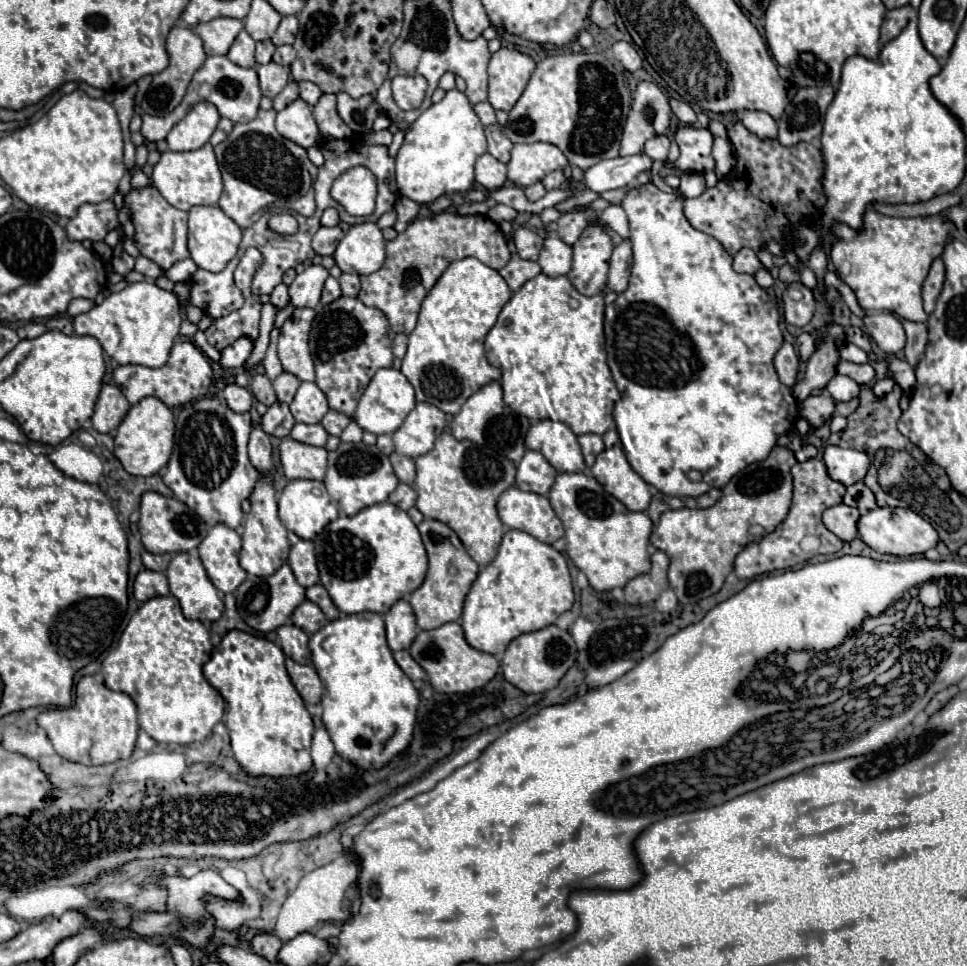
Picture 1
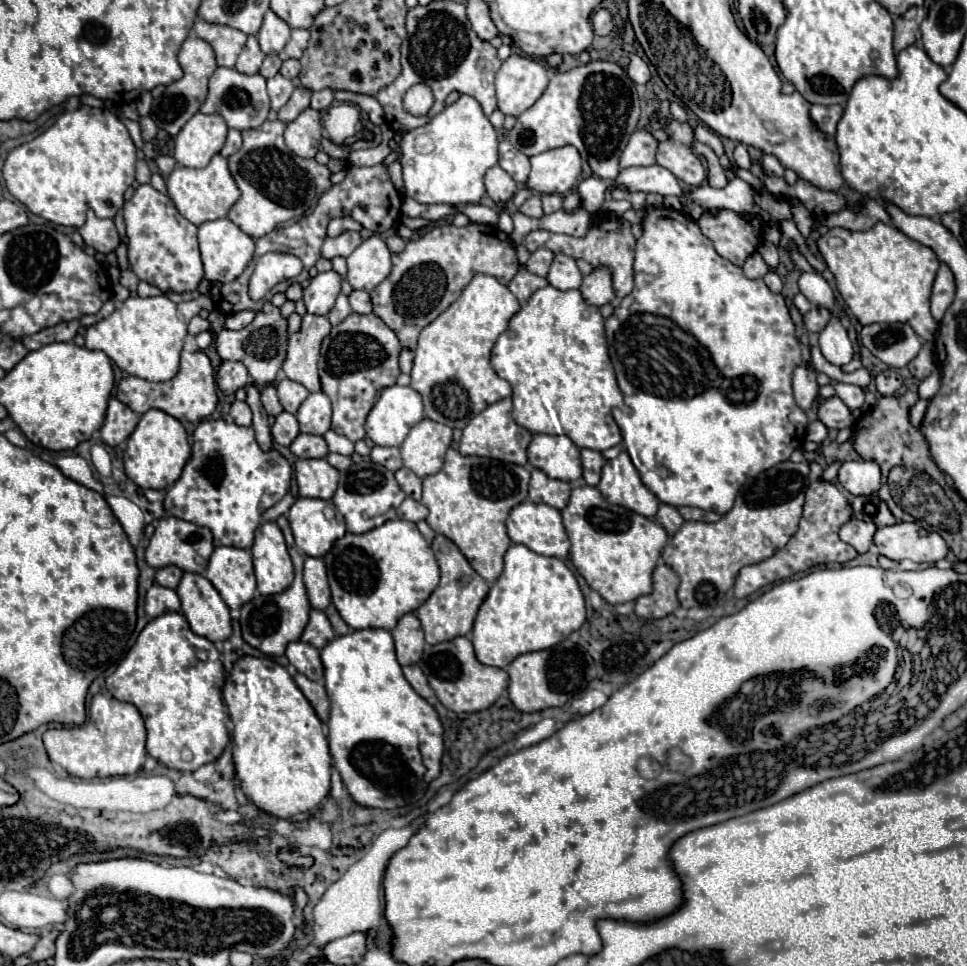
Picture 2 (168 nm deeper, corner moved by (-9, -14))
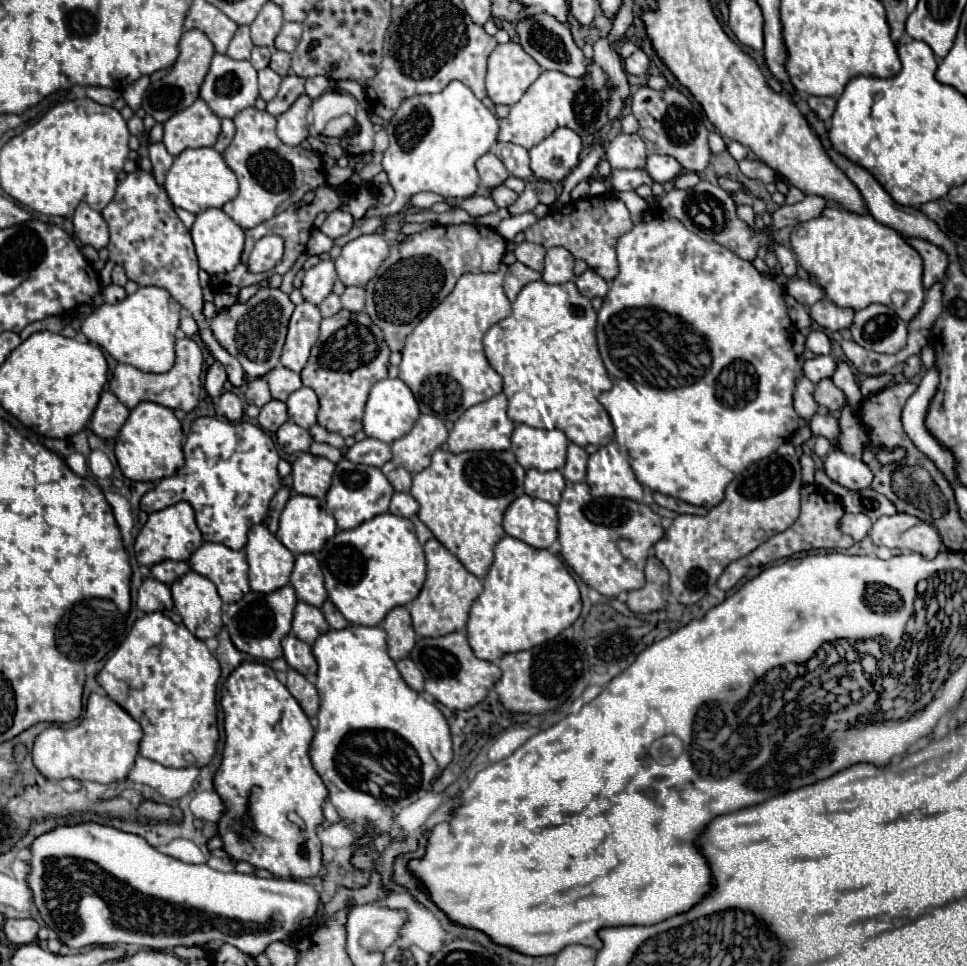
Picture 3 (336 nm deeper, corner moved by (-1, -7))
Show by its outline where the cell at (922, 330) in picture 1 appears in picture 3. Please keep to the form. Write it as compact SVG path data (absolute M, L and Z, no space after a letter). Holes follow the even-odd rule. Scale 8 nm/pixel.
M912 355L906 359L906 363L904 363L904 375L906 377L916 377L920 373L920 369L922 369L922 361L918 355Z

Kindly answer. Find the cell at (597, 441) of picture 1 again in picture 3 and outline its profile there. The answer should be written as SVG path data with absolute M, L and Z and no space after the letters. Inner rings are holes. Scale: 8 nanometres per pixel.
M570 443L566 465L562 469L564 477L572 483L584 481L586 479L586 465L588 465L588 453L584 451L584 447L580 447L576 443Z

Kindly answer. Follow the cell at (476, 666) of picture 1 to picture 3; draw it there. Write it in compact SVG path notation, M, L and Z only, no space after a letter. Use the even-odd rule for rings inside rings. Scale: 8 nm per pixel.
M450 633L450 635L434 637L434 639L418 639L410 657L426 679L424 689L438 703L442 703L450 709L474 707L476 703L480 703L488 695L488 691L494 687L494 683L502 677L502 671L498 665L478 659L472 653L464 633Z

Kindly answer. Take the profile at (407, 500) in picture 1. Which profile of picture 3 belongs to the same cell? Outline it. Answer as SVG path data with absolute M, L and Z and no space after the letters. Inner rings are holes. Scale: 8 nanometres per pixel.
M394 493L390 501L390 513L400 517L412 517L418 513L418 503L410 493Z

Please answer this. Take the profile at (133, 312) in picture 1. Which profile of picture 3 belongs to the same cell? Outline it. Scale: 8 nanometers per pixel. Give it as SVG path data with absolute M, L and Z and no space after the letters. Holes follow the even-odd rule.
M140 287L136 293L126 295L122 301L110 305L104 303L98 307L96 313L88 315L82 321L82 333L86 335L88 341L92 341L94 345L106 349L118 363L126 363L132 365L144 373L166 373L172 365L174 365L174 333L178 331L178 321L180 321L180 303L176 303L172 299L172 295L168 295L168 291L160 289L160 287Z

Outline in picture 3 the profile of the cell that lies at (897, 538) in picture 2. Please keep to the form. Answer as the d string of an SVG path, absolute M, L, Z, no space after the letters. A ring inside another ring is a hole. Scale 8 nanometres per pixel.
M906 513L880 517L870 529L870 539L874 545L914 551L926 559L934 559L942 545L942 541L938 543L938 531L930 523L924 523L918 517Z

